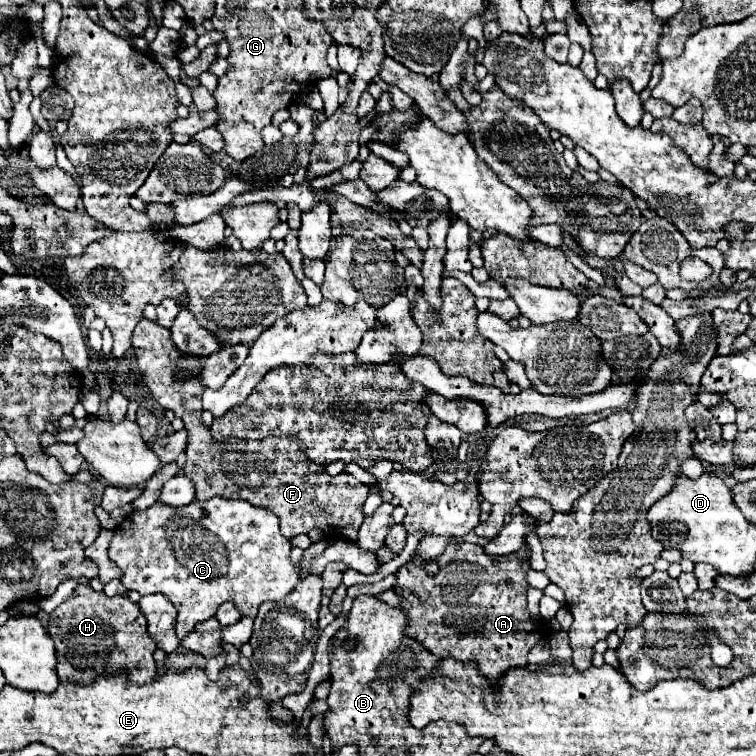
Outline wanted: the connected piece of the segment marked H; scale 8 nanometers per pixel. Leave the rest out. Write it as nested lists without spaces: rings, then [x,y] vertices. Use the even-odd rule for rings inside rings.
[[[77,585],[75,593],[49,615],[49,635],[57,649],[57,675],[61,683],[93,683],[101,675],[125,677],[131,685],[157,679],[153,653],[157,643],[147,633],[147,621],[127,595],[107,597],[89,585]]]

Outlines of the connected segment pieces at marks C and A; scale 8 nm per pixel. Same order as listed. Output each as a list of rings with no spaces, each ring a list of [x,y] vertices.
[[[213,497],[209,501],[191,501],[187,507],[167,507],[155,503],[145,511],[131,513],[117,529],[109,545],[109,557],[123,571],[121,583],[125,589],[135,589],[141,595],[161,593],[177,609],[177,637],[183,639],[193,627],[215,615],[217,607],[233,601],[241,615],[255,617],[263,601],[283,599],[299,581],[299,571],[289,559],[291,543],[279,531],[279,519],[261,507],[247,501],[231,501]]]
[[[449,543],[445,553],[435,559],[439,563],[437,575],[427,575],[421,569],[423,559],[417,557],[397,571],[395,589],[403,595],[399,607],[409,605],[407,635],[419,639],[441,659],[453,657],[461,663],[475,661],[479,675],[497,689],[509,669],[527,665],[529,649],[541,639],[541,631],[529,617],[527,603],[523,601],[529,585],[525,581],[527,567],[519,561],[527,555],[527,549],[521,547],[519,553],[491,559],[483,551],[455,547],[471,547],[471,543]]]

